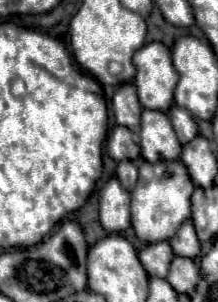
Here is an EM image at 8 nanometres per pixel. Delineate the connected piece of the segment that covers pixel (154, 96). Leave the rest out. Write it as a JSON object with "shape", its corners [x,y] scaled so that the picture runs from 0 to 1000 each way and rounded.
{"shape":[[[674,142],[610,182],[610,215],[628,222],[619,288],[647,348],[720,368],[775,361],[812,288],[812,235],[794,228],[775,162],[748,142]]]}

